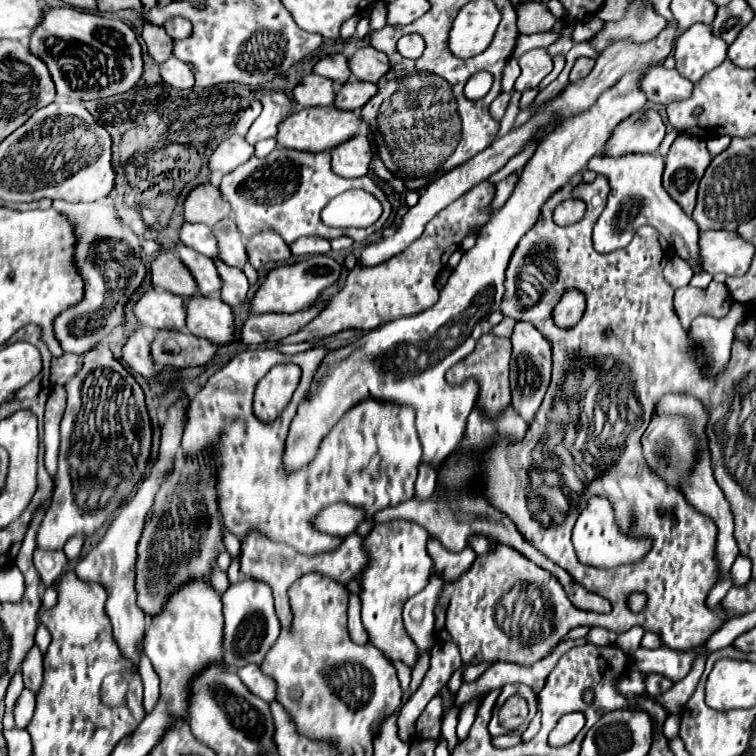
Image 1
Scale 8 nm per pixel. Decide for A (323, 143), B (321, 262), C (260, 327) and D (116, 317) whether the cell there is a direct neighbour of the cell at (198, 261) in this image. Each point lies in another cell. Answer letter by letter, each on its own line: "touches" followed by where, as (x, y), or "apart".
A: apart
B: apart
C: apart
D: apart

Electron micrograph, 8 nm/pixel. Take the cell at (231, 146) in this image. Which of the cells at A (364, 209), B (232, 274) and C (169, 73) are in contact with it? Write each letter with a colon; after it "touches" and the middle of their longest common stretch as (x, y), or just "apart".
A: apart
B: apart
C: apart

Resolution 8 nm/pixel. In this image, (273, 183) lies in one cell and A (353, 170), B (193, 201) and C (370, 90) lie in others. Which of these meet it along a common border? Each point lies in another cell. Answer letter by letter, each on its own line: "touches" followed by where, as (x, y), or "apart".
A: touches (341, 175)
B: touches (224, 198)
C: apart

